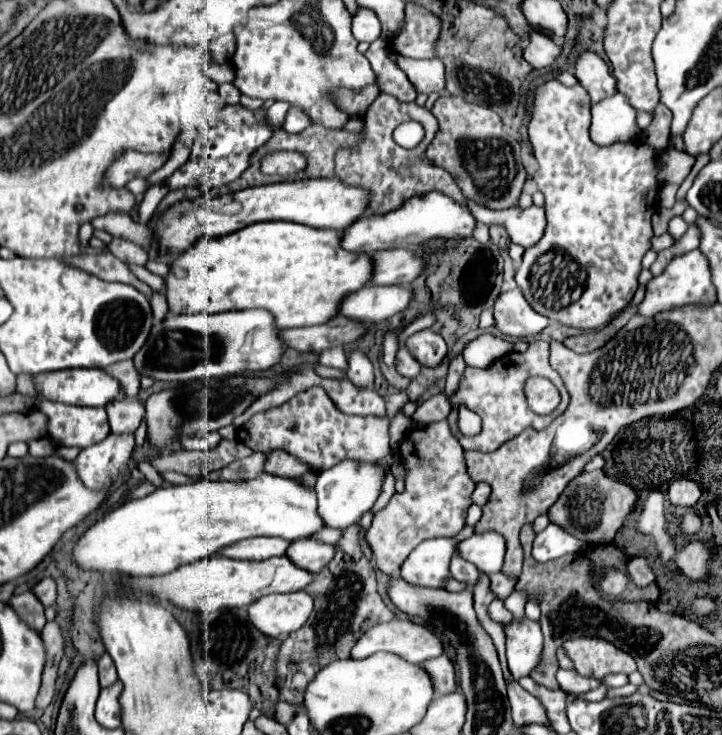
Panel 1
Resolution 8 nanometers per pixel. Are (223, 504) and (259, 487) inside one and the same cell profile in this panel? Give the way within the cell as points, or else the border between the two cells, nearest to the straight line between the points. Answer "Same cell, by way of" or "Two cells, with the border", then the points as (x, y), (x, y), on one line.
Same cell, by way of (240, 497)

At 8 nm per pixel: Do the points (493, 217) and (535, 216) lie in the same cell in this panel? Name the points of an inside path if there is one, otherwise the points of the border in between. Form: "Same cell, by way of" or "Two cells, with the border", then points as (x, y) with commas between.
Same cell, by way of (512, 219), (523, 222)

